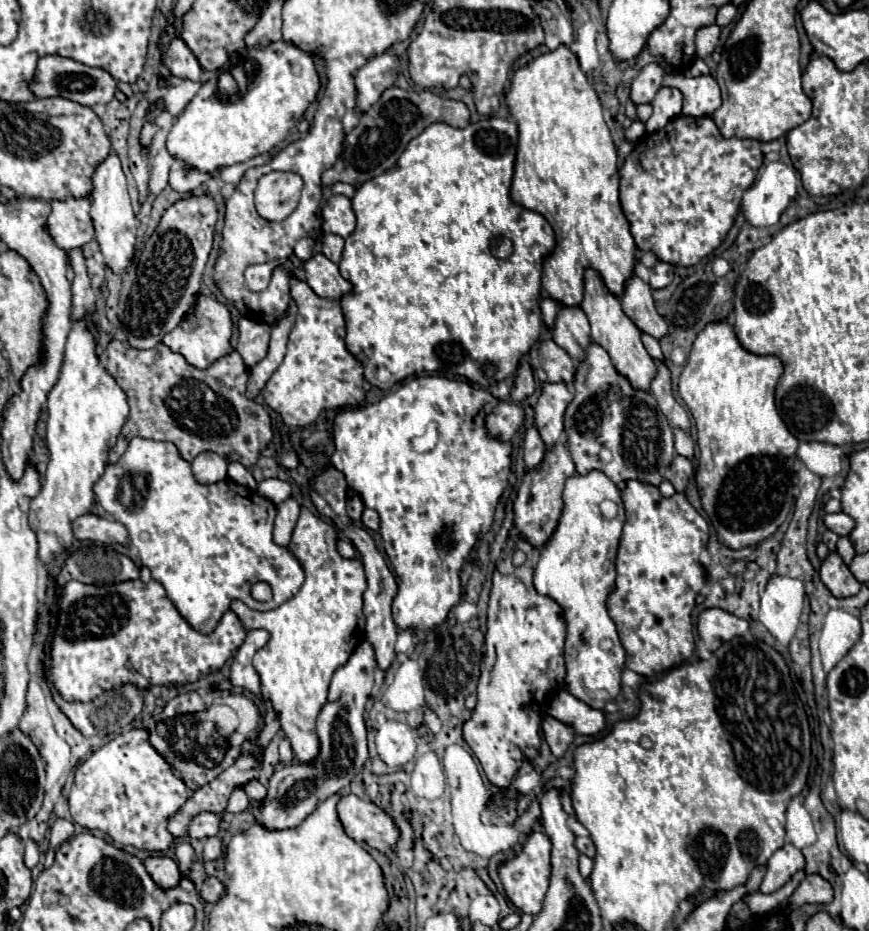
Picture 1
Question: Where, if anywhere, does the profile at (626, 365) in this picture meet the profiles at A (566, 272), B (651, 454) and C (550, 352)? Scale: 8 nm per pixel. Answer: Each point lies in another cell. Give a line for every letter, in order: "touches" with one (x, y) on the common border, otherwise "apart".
A: touches (601, 277)
B: touches (616, 367)
C: apart

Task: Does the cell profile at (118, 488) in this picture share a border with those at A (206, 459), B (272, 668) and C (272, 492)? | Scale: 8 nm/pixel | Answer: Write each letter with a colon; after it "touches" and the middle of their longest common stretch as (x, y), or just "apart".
A: touches (199, 482)
B: touches (283, 602)
C: touches (264, 497)

